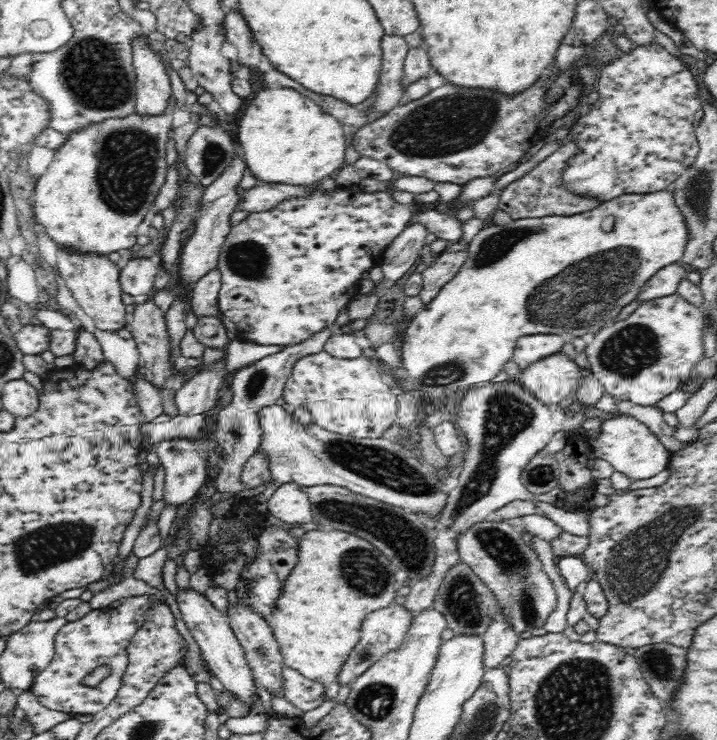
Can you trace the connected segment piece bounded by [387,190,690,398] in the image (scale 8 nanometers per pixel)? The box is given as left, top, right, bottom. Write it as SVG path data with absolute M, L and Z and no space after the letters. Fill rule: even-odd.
M658 190L650 194L622 194L612 200L600 202L596 208L580 214L512 219L506 226L497 226L495 224L483 228L474 236L467 248L466 262L456 273L456 276L449 283L446 283L439 290L439 293L410 320L408 328L404 332L401 350L402 368L406 370L406 376L396 378L395 382L388 377L387 381L398 394L409 390L414 398L426 396L422 392L422 388L450 381L454 381L454 390L456 388L466 388L468 390L468 388L472 388L472 386L478 385L480 382L491 381L503 370L504 364L513 359L513 352L520 337L531 334L560 334L565 337L582 337L584 334L595 334L602 327L612 323L620 310L636 298L640 288L644 286L644 282L648 282L653 274L682 258L689 234L683 214L676 206L674 195L669 190ZM606 216L614 216L614 228L610 232L603 232L601 228Z

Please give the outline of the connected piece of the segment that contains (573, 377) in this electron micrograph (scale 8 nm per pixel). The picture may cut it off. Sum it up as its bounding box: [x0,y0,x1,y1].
[518,352,582,404]

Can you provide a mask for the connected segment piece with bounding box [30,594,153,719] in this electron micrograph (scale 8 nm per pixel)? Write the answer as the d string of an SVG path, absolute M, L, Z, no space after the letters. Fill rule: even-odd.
M132 596L126 598L118 608L93 609L81 620L62 626L55 637L54 657L50 664L36 675L30 688L38 702L49 710L66 712L80 719L87 719L107 708L122 686L122 678L129 662L127 646L138 633L140 626L144 626L147 613L152 608L153 596ZM102 665L110 668L110 675L97 686L84 685L82 678L86 678L87 674Z

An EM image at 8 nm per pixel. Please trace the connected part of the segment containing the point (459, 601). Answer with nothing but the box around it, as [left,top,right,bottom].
[432,562,499,635]

